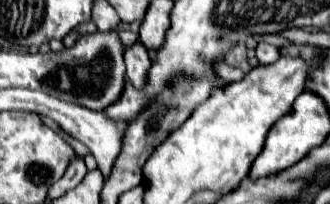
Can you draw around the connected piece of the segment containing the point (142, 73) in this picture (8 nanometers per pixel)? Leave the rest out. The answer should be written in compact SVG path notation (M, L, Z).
M133 44L125 48L125 64L127 64L127 80L133 88L143 88L147 84L147 72L151 68L151 60L143 44Z

